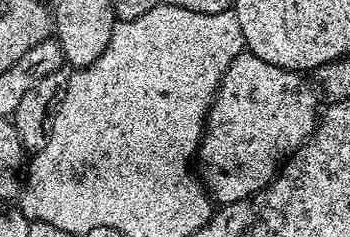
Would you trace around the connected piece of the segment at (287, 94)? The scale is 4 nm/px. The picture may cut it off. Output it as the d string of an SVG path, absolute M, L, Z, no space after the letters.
M250 53L238 55L229 65L211 103L197 156L207 170L206 186L220 204L258 196L284 160L315 131L321 114L320 96L312 84L311 88L299 79L300 72L269 65Z

